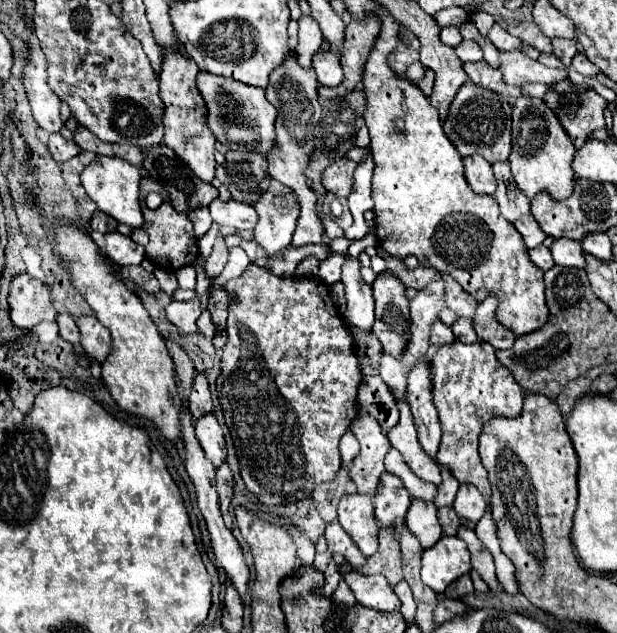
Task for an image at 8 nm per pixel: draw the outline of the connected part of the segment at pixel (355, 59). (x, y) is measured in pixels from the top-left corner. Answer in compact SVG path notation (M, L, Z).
M368 17L364 21L352 21L350 25L346 25L346 37L340 53L344 81L334 89L318 87L318 95L322 99L338 99L358 87L364 73L364 63L368 61L378 31L380 31L380 21L376 17Z

